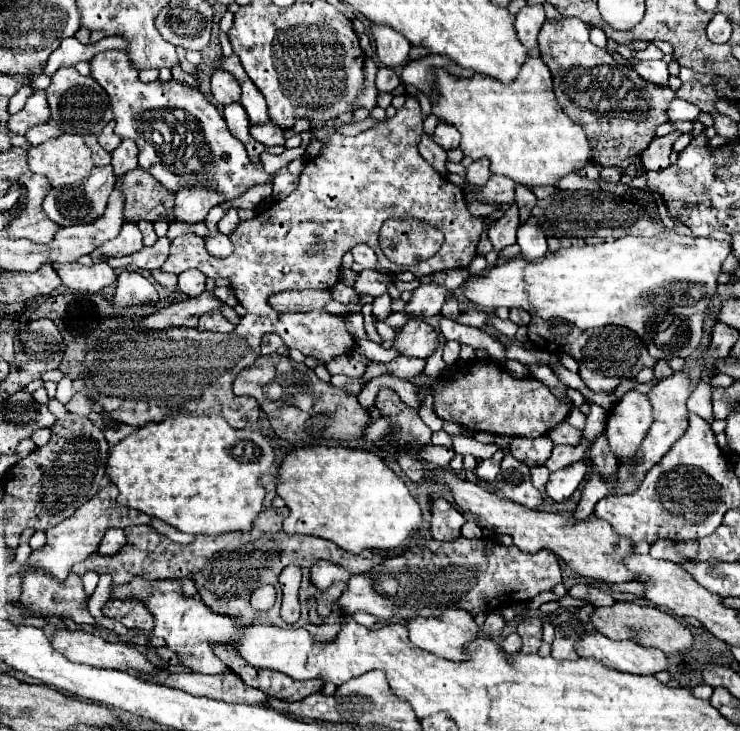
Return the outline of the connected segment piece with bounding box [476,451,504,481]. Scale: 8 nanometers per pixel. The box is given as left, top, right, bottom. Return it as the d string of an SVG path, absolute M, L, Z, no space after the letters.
M496 451L490 459L484 459L478 467L476 467L476 475L484 481L494 481L498 469L500 469L500 461L502 461L504 453L502 451Z

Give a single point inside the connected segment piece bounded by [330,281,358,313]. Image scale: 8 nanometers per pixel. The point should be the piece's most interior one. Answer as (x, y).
(343, 293)

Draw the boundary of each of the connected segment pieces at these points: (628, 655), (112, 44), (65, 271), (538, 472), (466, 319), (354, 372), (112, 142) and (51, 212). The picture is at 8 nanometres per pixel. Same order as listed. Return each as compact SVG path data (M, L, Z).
M588 633L576 645L580 657L594 657L598 663L632 675L656 675L668 671L668 657L660 649L642 647L634 641L610 641L600 633Z
M70 37L70 39L64 39L64 43L48 57L48 61L44 65L46 67L44 73L54 75L60 67L74 67L78 61L90 61L100 51L122 49L122 47L126 47L126 41L122 37L112 37L112 41L110 41L110 37L106 37L94 45L82 45L74 37Z
M58 263L52 267L68 289L84 293L98 293L116 281L116 273L108 263L96 263L92 267L84 267L80 263Z
M534 467L534 469L532 469L532 483L534 483L534 487L538 487L540 491L544 491L548 477L550 477L550 471L548 471L546 467Z
M466 309L462 311L462 315L458 317L458 323L464 323L464 325L470 325L470 327L484 327L488 323L490 315L484 313L484 311L478 311L478 309Z
M346 353L342 357L338 357L336 361L330 361L326 365L326 369L330 371L330 375L338 375L338 373L344 373L344 375L350 375L350 377L362 377L366 367L368 367L368 359L358 355L358 353Z
M110 121L104 129L102 129L102 133L98 135L98 143L108 151L108 153L112 153L118 145L120 145L120 137L114 133L114 121Z
M112 165L94 167L92 173L86 179L82 179L80 185L64 185L64 187L52 189L46 195L42 209L60 227L90 223L90 221L96 221L98 217L102 217L102 213L106 211L106 205L108 205L110 193L114 191L114 185L116 185L116 177L112 173Z

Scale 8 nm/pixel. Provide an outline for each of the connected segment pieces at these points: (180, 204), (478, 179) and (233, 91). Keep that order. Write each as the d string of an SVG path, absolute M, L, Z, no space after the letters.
M182 189L176 193L174 217L184 223L200 223L206 219L210 207L218 205L224 197L212 189Z
M478 159L478 161L474 161L468 169L466 169L466 181L468 183L472 183L472 185L476 185L476 187L482 187L486 181L488 181L488 177L490 177L490 161L488 159Z
M216 69L212 75L212 95L218 103L228 105L228 103L240 99L240 85L230 73Z

